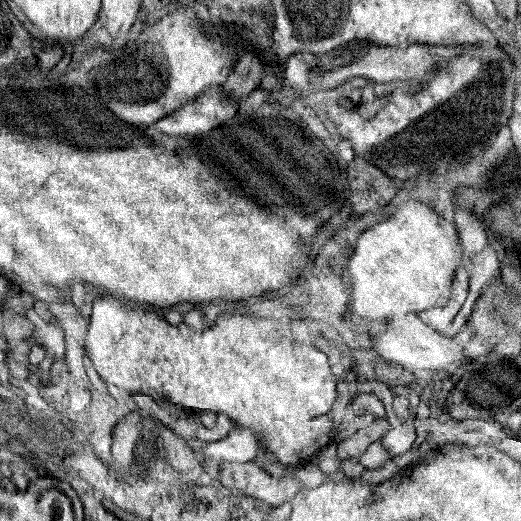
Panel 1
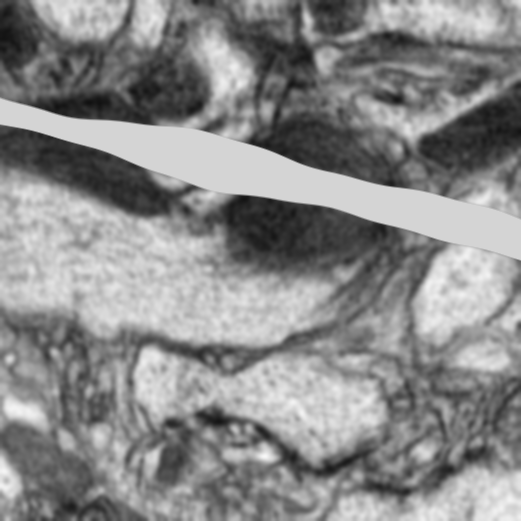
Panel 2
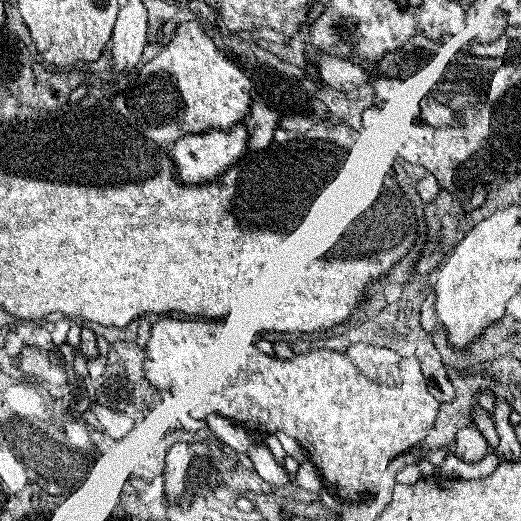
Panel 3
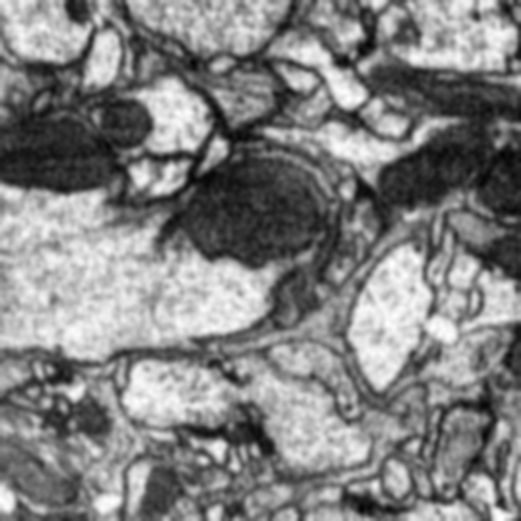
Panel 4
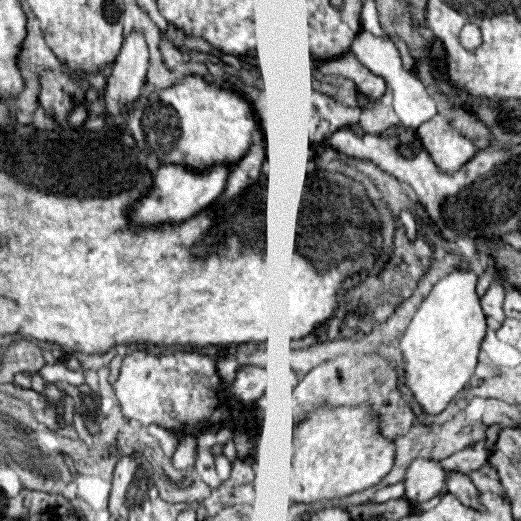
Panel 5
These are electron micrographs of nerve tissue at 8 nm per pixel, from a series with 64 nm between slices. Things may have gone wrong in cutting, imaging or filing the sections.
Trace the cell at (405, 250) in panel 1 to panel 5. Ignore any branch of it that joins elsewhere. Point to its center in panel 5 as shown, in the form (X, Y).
(440, 348)

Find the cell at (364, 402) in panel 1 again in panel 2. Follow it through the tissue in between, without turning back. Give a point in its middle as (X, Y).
(428, 421)

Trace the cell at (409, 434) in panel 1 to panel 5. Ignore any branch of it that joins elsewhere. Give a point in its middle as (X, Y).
(427, 481)

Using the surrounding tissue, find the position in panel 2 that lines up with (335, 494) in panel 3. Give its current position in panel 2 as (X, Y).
(292, 464)

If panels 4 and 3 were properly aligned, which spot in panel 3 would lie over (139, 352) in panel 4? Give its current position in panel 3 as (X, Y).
(158, 321)

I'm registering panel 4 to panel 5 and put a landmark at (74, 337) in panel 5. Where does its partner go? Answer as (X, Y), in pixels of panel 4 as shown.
(67, 356)

